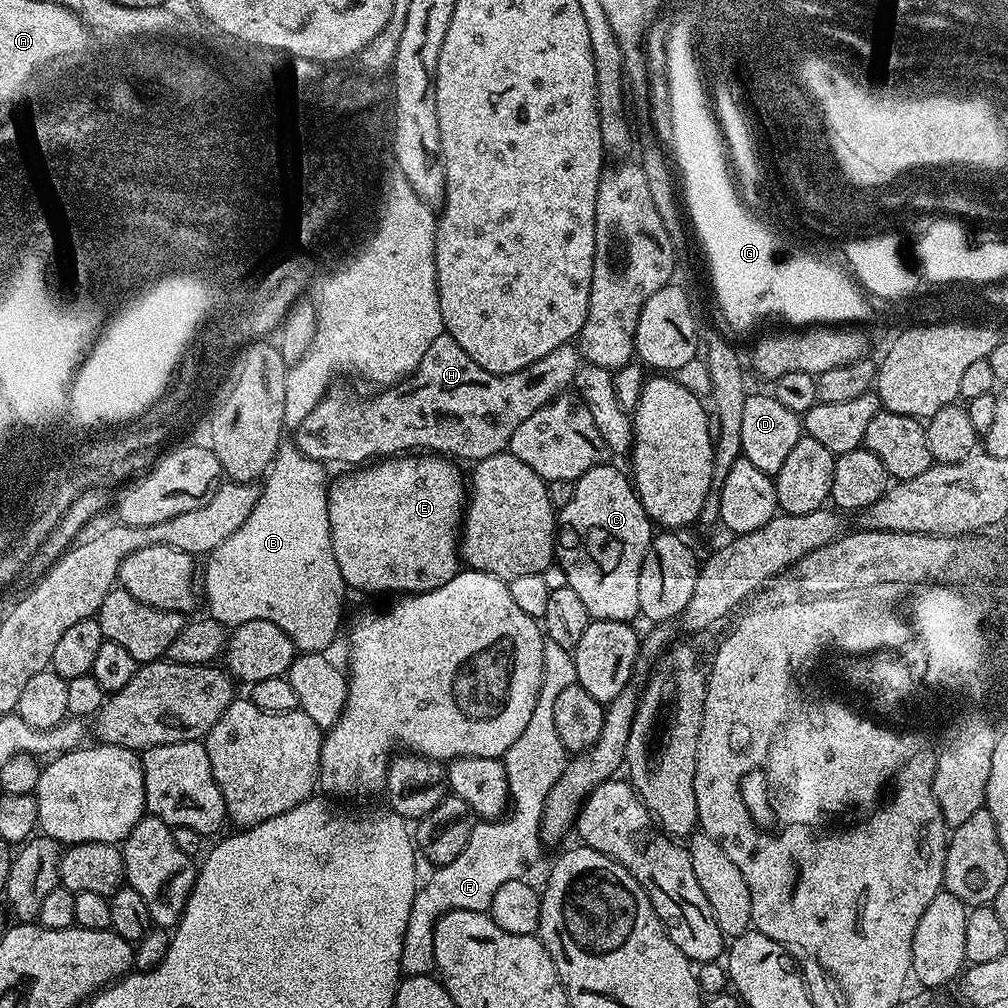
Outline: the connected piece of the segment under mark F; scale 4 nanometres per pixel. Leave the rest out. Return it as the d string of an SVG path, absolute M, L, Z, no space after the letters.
M545 639L542 650L542 686L536 695L534 714L530 714L530 722L527 724L526 730L522 730L518 742L514 742L514 746L510 746L510 750L505 752L502 757L508 779L510 807L503 818L473 823L470 838L466 838L466 850L462 850L462 854L458 854L458 858L454 858L454 862L439 865L433 871L436 873L425 884L423 881L417 887L414 906L410 906L410 922L406 922L406 934L402 942L401 973L410 976L426 976L433 971L432 935L436 920L443 912L450 910L488 912L494 902L494 894L498 894L498 890L502 886L506 886L506 882L514 882L529 875L527 873L528 867L539 858L540 848L542 849L540 823L542 822L542 810L546 802L546 794L550 794L554 782L562 774L566 763L562 738L558 738L558 730L554 726L554 701L558 699L558 694L562 694L562 690L566 690L566 686L574 683L576 683L576 671L574 670L572 652L567 648L558 646L558 642Z

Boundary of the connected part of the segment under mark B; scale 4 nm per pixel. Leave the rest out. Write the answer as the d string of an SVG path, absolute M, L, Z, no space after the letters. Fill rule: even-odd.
M281 443L280 448L276 451L276 457L272 459L272 466L268 469L262 480L260 488L260 497L256 499L256 505L250 510L250 516L222 542L213 549L207 557L208 565L202 568L202 596L208 599L207 615L218 623L225 626L235 626L242 622L251 620L265 620L274 622L274 626L282 629L289 638L294 642L297 653L301 652L322 652L327 653L328 647L336 640L336 631L340 628L340 599L346 593L346 585L342 574L338 570L338 562L334 562L334 550L332 549L332 539L330 538L330 518L328 517L328 494L326 491L326 480L324 484L325 465L319 464L314 458L306 458L296 448L295 443Z

